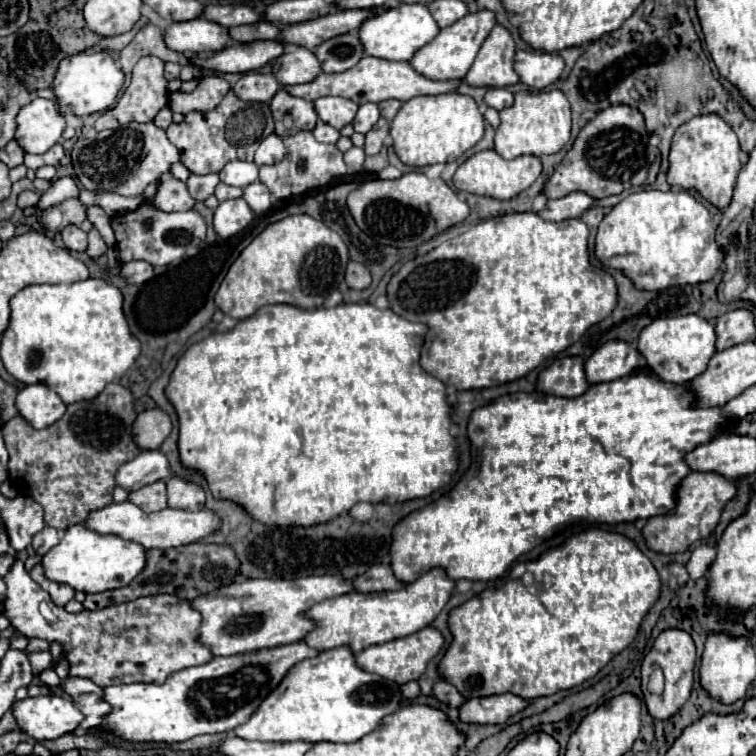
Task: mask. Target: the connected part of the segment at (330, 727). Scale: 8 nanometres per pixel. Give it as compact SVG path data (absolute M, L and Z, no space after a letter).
M339 647L293 665L283 681L261 701L253 717L235 729L235 735L247 741L353 743L377 729L381 717L395 713L401 703L403 695L397 683L359 669L353 653L347 647Z

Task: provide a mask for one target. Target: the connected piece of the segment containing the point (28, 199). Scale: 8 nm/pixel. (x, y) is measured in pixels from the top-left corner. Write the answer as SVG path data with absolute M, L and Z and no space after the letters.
M23 191L17 199L17 207L25 209L25 207L35 207L39 201L39 193L37 191Z

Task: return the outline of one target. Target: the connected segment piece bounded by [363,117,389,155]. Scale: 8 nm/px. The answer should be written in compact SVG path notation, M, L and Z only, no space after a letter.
M383 117L375 123L375 127L365 135L365 153L367 155L377 155L383 147L383 139L389 135L389 121L385 121Z

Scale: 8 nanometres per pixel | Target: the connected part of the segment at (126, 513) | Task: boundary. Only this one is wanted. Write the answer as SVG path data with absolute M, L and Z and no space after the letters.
M123 501L123 503L111 503L103 509L91 511L85 519L85 527L89 531L95 531L99 535L117 535L127 541L135 541L143 545L145 549L169 549L169 547L179 547L187 545L193 541L201 541L209 533L217 531L221 527L219 517L213 511L179 511L179 509L163 509L157 513L145 513L137 505Z

